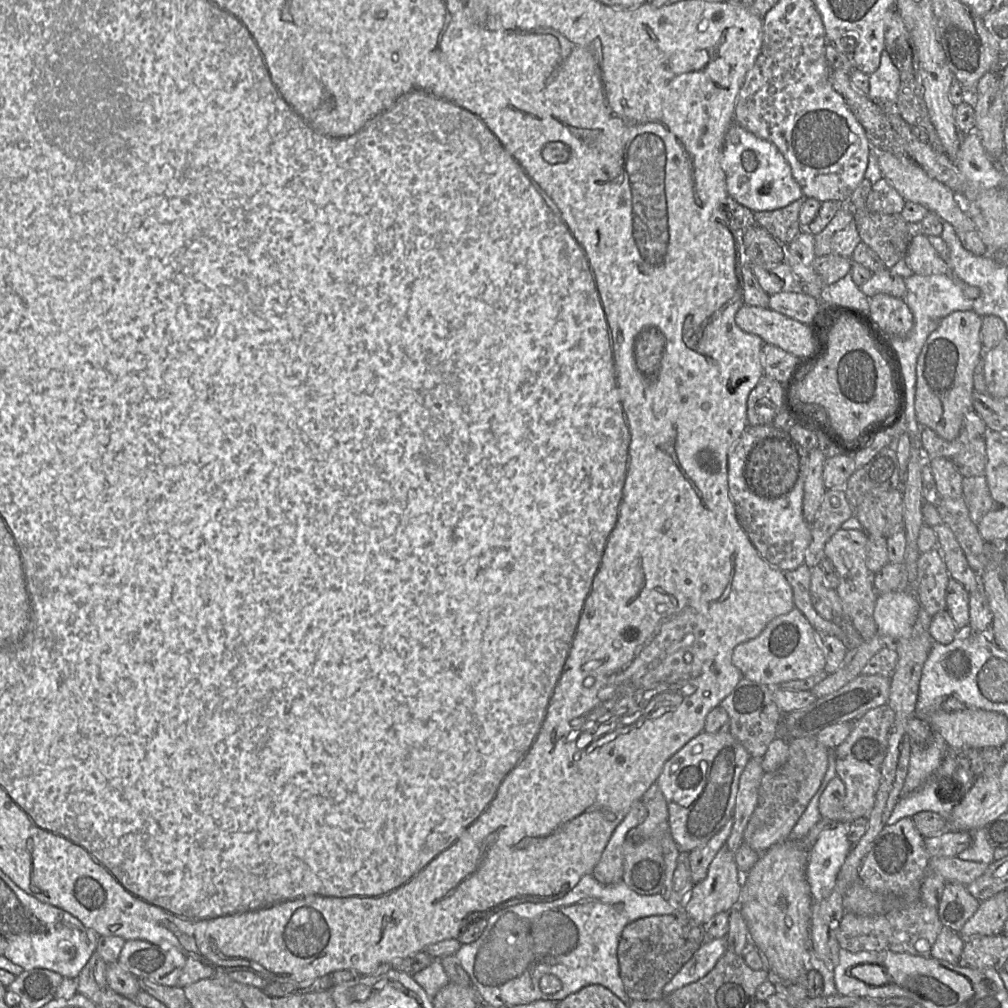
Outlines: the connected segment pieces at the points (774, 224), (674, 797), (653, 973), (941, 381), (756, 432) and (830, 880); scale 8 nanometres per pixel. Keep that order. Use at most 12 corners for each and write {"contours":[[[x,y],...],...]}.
{"contours":[[[803,200],[754,212],[756,224],[782,245],[803,231]],[[703,731],[656,784],[680,852],[733,817],[750,759],[729,731]],[[678,907],[637,919],[617,946],[631,1000],[663,988],[706,941]],[[949,314],[918,357],[920,426],[958,437],[984,356],[982,319]],[[772,424],[728,454],[737,519],[762,558],[804,564],[809,451]],[[851,823],[826,826],[808,854],[814,901],[828,897],[852,847]]]}

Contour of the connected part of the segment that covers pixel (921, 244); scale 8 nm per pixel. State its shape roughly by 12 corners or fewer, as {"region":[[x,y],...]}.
{"region":[[925,235],[911,238],[903,260],[913,274],[948,270]]}

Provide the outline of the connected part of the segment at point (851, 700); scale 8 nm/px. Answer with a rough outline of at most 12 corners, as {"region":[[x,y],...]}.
{"region":[[858,675],[783,714],[778,737],[815,736],[887,704],[891,676]]}

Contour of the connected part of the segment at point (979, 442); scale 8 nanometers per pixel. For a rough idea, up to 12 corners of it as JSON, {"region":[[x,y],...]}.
{"region":[[985,438],[970,441],[951,461],[963,477],[983,476]]}

